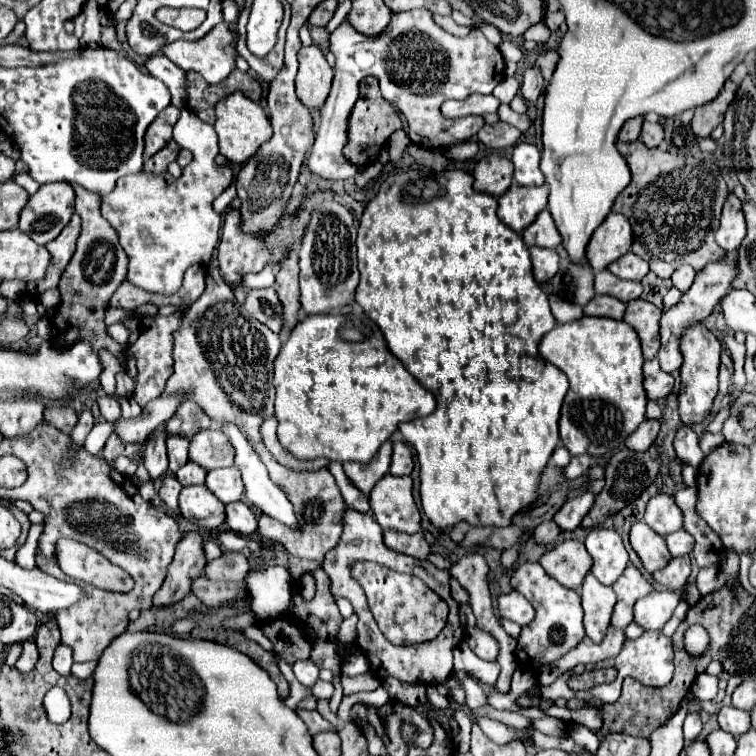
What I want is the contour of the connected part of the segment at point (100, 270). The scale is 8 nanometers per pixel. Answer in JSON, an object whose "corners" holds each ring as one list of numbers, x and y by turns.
{"corners":[[74,185,74,191,76,191,76,213,82,219,82,231,76,243,76,253,70,259,66,271,62,273,58,285,62,299,50,319,50,339,58,347,70,347,78,341,90,341,96,353,108,349,112,355,124,357,126,345,118,345,110,337,110,333,106,333,104,311,108,309,108,301,118,289,118,285,122,285,122,281,126,279,128,257,118,243,116,231,100,213,100,197,96,193,86,191,80,185]]}

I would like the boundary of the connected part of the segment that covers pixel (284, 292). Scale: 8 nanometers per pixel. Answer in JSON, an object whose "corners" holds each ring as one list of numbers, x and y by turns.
{"corners":[[288,253,280,261,280,271,276,273,276,283,274,289,282,301,284,307,284,327,286,331,296,325,296,315,300,309,300,291,298,291,298,253]]}

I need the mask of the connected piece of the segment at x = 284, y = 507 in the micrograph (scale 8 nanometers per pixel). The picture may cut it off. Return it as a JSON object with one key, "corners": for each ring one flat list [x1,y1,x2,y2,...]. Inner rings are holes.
{"corners":[[222,425,222,431,228,435,230,443,232,443,234,449,236,449,234,465,242,471,242,479,244,479,244,485,246,485,246,491,244,491,246,501,248,501,254,509,258,509,260,513,264,513,264,515,268,515,268,517,274,517,276,521,282,521,284,525,288,525,288,527,294,529,294,531,300,531,300,525,298,525,298,521,296,521,296,517,294,517,294,507,290,505,286,493,282,493,282,489,278,489,278,485,274,485,274,483,268,479,266,467,262,465,258,453,248,445,248,441,246,441,246,437,240,433,240,429,238,429,236,425]]}

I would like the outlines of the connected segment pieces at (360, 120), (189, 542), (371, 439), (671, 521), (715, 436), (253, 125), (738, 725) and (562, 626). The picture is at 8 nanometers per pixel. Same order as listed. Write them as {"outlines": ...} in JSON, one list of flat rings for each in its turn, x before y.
{"outlines":[[[366,77,360,83,360,99,354,105,350,113,350,125,348,125,348,143,344,147,344,155,356,165,364,167,376,161,380,147,388,141,388,137,396,131,402,129,402,121,390,101,386,101,378,89,378,79,376,77]],[[186,533,176,545,174,559,162,587,154,595,154,605,172,605,190,593,194,577,202,575,206,567,206,553,202,551,204,539,198,533]],[[354,305,348,315,308,315,300,321,274,361,278,441,296,459,326,457,330,461,368,463,402,421,426,417,436,407,434,395,420,385,404,363,388,349,380,327]],[[660,493,652,497,646,505,644,521,658,533,658,535,668,535,678,529,682,529,682,511,678,509,674,497]],[[704,433,700,439,700,449,704,451,704,455,710,455,714,449,718,449,724,443,724,433]],[[240,91,224,97,216,105,216,133,218,133,218,143,220,143,220,153,234,165,246,163,262,143,266,143,272,137,272,127,270,121,264,113,264,109,244,97]],[[722,707,718,711,718,723,722,731,732,733,734,737,740,737,746,731,738,731,738,729,748,729,750,731,750,713,748,711,740,711,736,707]],[[524,563,518,565,512,573,510,579,512,589,522,593,534,607,536,617,530,625,522,627,522,633,518,637,518,649,516,657,518,663,532,663,532,665,544,665,552,663,570,649,578,645,578,641,584,637,584,627,582,627,582,605,580,605,580,595,574,589,568,589,560,585,556,579,552,579,540,563]]]}

